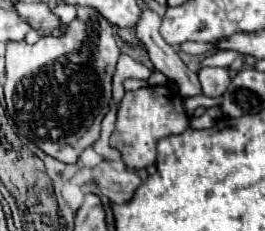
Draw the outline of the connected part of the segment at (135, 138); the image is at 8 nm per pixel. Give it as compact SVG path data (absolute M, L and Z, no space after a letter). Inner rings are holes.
M142 87L128 91L116 109L116 129L110 147L118 149L122 161L130 169L146 169L156 161L156 143L168 135L180 135L188 129L184 99L172 87Z

